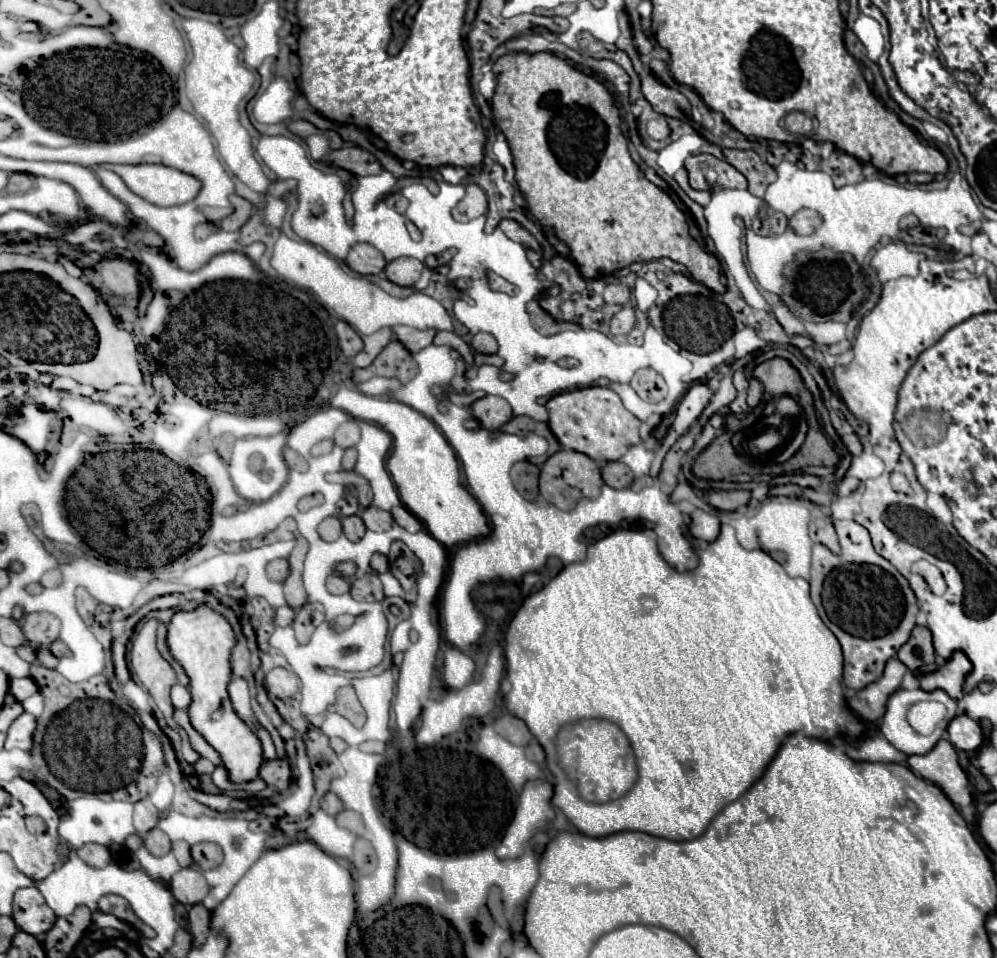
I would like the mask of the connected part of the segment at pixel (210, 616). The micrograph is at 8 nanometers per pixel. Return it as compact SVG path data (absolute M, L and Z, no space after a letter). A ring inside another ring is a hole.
M204 603L192 611L176 611L168 625L168 647L190 677L190 723L220 753L230 779L234 783L244 783L258 779L264 757L260 739L250 729L250 725L236 715L228 697L228 683L232 675L230 653L234 645L236 637L228 619Z

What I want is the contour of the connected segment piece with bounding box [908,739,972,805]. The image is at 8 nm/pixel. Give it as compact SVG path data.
M940 739L936 747L926 755L910 755L908 765L922 779L938 785L942 793L960 805L970 805L968 777L958 763L958 753L948 739Z

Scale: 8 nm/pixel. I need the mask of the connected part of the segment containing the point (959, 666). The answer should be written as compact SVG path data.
M956 653L956 657L952 657L952 661L948 661L944 667L936 669L936 673L928 673L928 677L920 677L920 683L924 691L944 689L952 699L962 699L964 683L970 671L972 671L972 663L968 661L968 657L964 657L964 653Z

